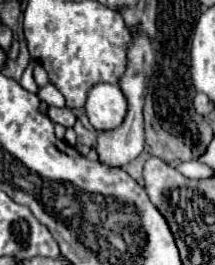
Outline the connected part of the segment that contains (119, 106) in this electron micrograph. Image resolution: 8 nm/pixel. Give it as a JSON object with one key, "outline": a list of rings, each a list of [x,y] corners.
{"outline":[[[98,83],[90,89],[84,109],[94,129],[108,131],[120,127],[128,113],[128,101],[116,85]]]}

